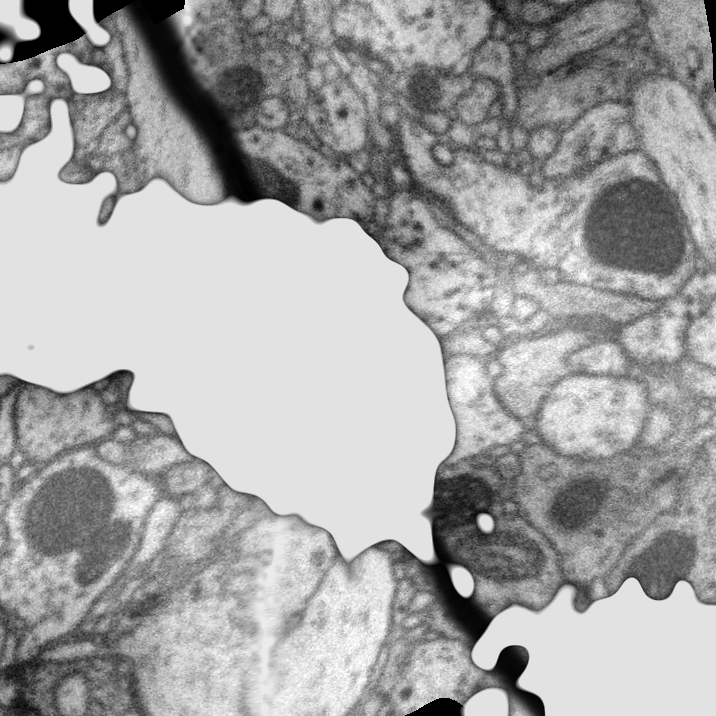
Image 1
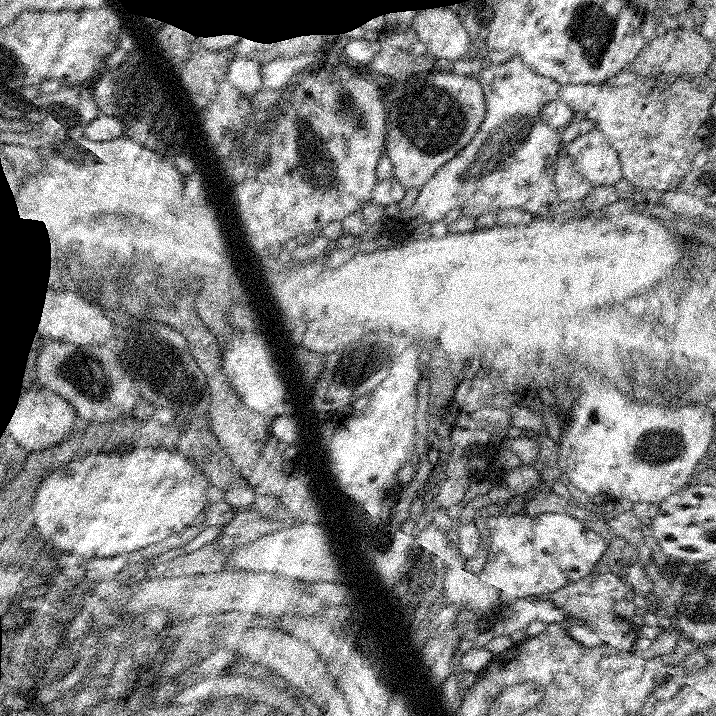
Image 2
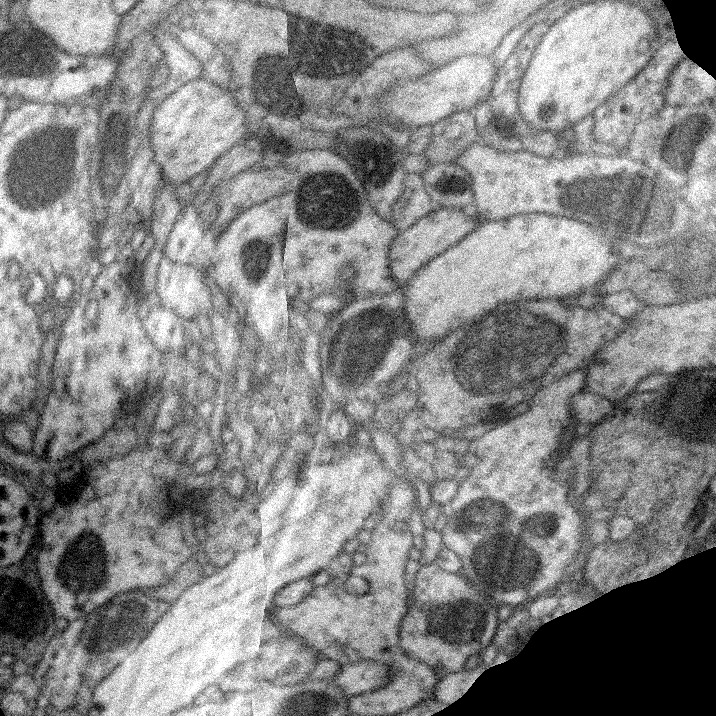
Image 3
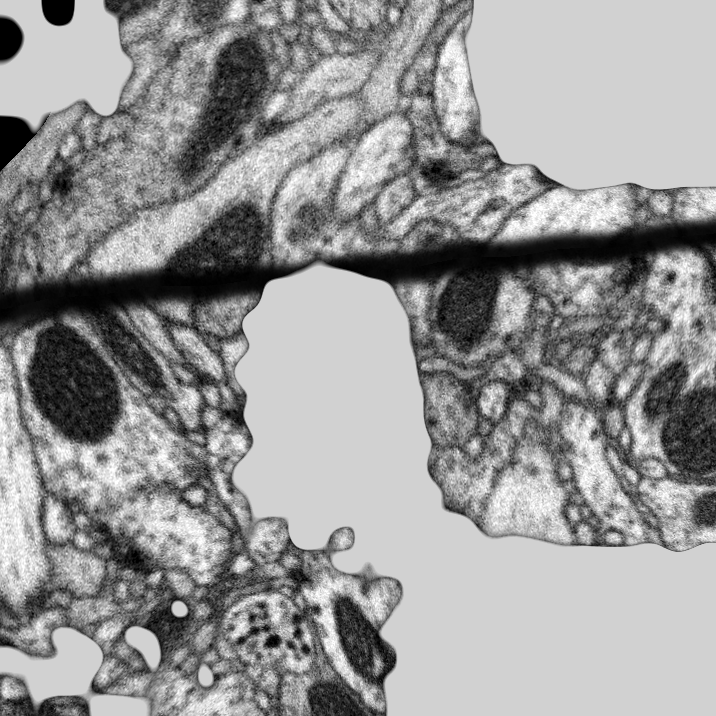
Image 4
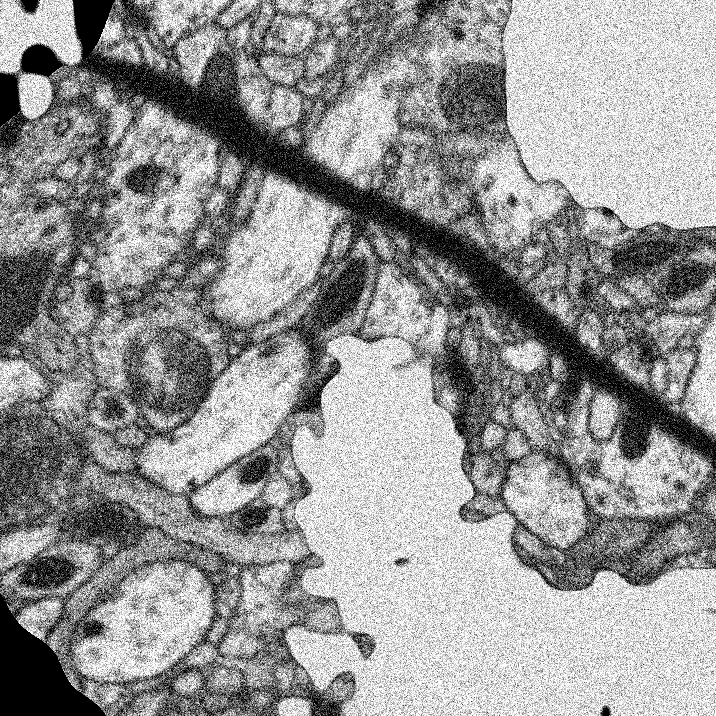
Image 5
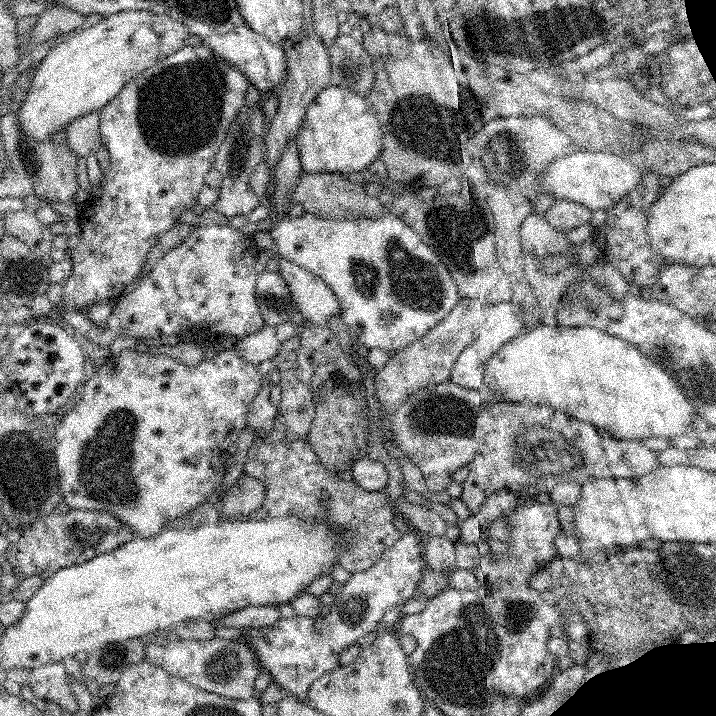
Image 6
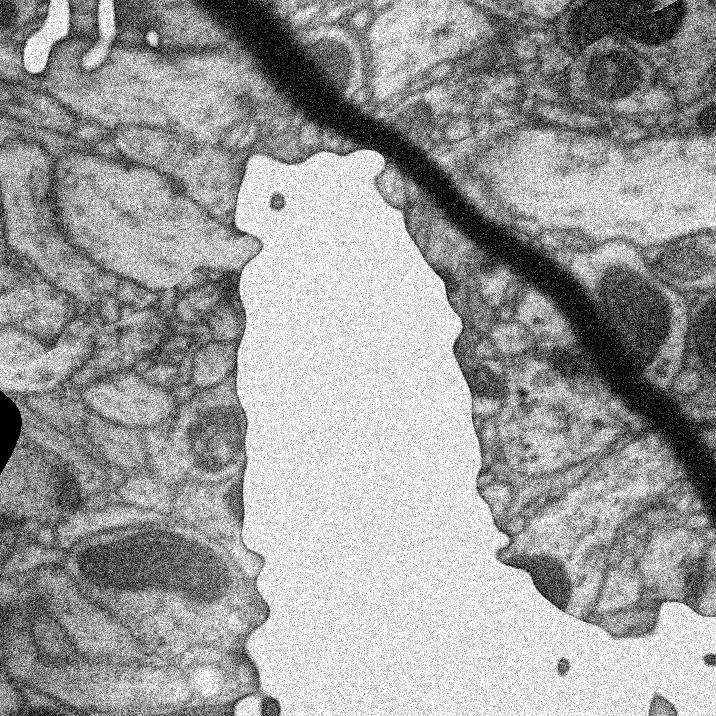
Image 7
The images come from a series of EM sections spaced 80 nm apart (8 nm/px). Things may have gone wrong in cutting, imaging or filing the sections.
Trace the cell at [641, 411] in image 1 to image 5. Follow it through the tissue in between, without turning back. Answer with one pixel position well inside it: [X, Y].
[543, 496]

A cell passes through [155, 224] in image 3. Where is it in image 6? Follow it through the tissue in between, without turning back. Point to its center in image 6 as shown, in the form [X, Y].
[287, 173]

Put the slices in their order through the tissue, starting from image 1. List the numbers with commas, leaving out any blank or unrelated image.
1, 7, 6, 4, 3, 2, 5

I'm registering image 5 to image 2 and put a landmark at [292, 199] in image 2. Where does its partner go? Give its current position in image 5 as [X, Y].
[151, 223]

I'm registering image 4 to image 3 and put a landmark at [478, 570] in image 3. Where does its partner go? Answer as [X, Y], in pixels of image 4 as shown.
[681, 461]

